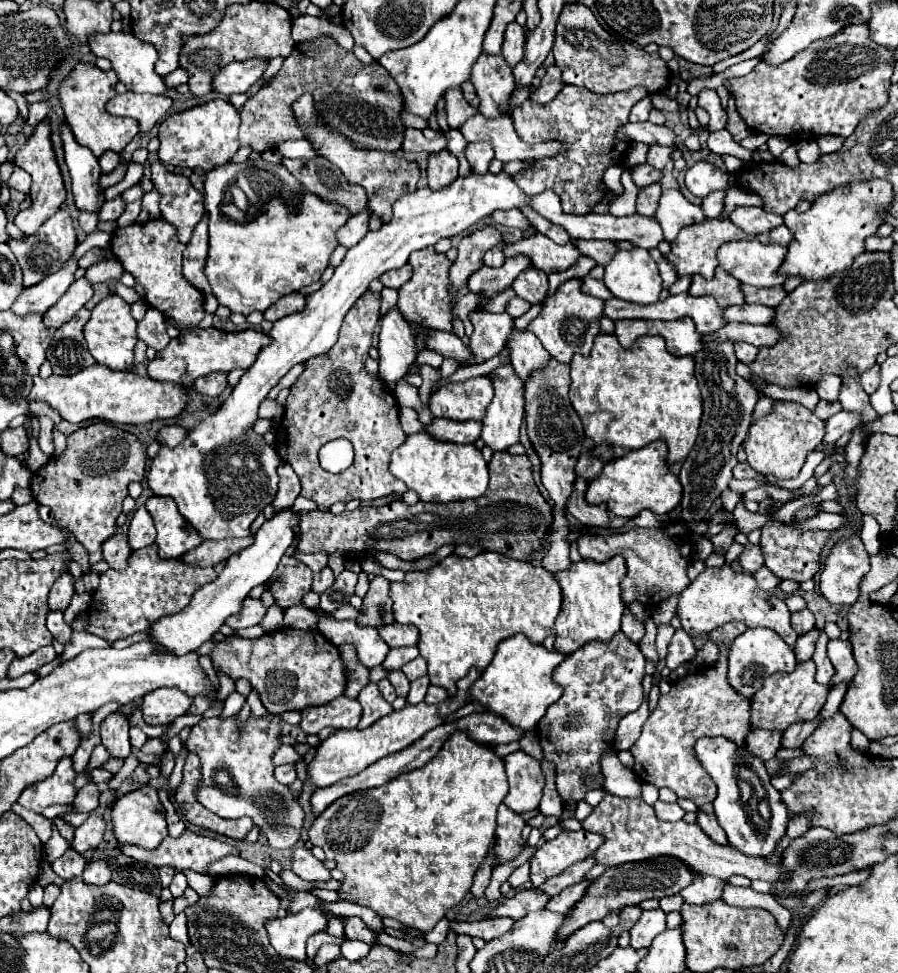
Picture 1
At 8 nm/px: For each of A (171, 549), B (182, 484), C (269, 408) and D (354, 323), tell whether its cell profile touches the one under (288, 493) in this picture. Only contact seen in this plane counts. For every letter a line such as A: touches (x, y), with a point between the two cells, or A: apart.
A: apart
B: touches (278, 481)
C: apart
D: touches (295, 474)

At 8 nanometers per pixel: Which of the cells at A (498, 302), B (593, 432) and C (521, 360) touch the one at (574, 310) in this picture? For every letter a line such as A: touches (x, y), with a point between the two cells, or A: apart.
A: apart
B: touches (582, 354)
C: touches (540, 342)

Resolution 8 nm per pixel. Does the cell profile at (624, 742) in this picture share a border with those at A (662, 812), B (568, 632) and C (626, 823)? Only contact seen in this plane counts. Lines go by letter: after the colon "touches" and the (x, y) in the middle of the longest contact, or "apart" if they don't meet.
A: apart
B: apart
C: apart

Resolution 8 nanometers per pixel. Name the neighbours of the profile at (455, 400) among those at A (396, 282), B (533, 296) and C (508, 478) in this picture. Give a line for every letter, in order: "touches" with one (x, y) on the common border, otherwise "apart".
A: apart
B: apart
C: apart

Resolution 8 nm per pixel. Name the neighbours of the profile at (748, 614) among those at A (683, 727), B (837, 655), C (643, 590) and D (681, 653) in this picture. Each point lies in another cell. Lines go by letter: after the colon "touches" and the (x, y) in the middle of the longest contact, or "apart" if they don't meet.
A: touches (728, 623)
B: apart
C: touches (685, 587)
D: touches (687, 632)

